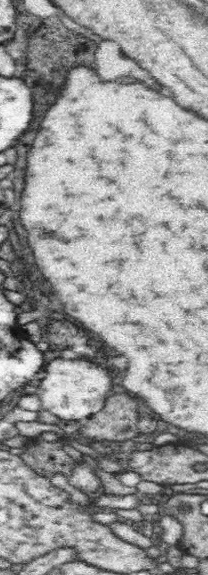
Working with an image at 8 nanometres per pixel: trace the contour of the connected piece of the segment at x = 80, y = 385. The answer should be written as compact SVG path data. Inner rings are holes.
M52 359L46 365L46 375L42 374L38 383L36 396L41 401L42 410L66 421L80 421L98 413L112 389L112 379L106 369L94 367L94 363L84 359Z

